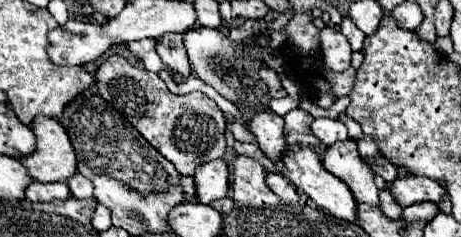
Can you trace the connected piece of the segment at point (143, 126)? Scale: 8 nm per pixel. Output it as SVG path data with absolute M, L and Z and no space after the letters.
M112 54L108 56L96 70L94 70L94 84L98 88L98 94L104 96L120 114L124 114L124 118L166 158L170 160L176 170L184 176L192 176L194 170L200 164L212 162L216 158L224 156L226 150L226 140L224 140L224 132L226 132L226 120L222 110L216 106L214 100L210 100L206 94L202 92L190 92L184 96L176 96L172 94L164 80L158 78L158 74L142 70L132 66L124 56L120 54Z

